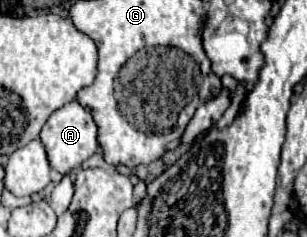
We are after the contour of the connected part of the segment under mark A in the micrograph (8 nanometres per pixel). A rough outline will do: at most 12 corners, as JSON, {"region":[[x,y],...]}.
{"region":[[78,101],[56,109],[40,139],[60,175],[98,149],[96,123]]}

